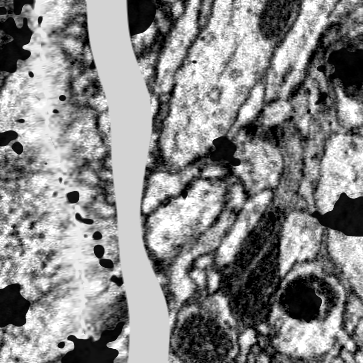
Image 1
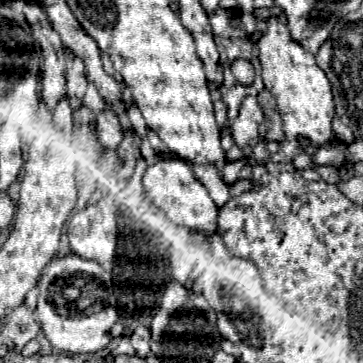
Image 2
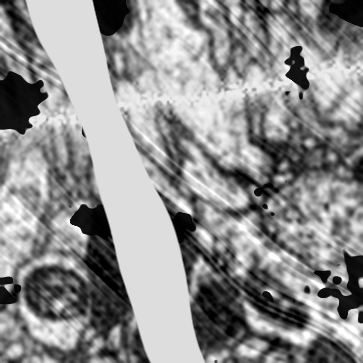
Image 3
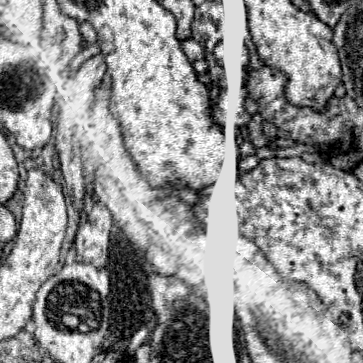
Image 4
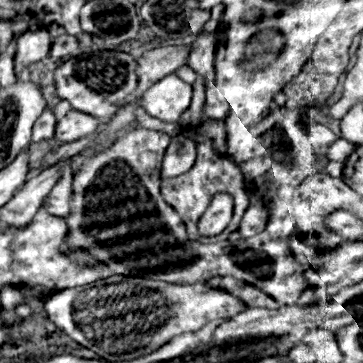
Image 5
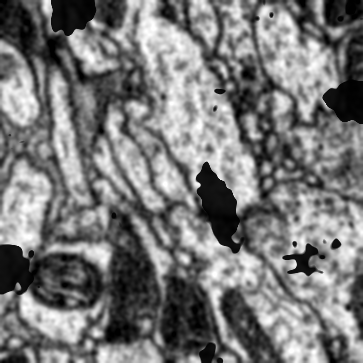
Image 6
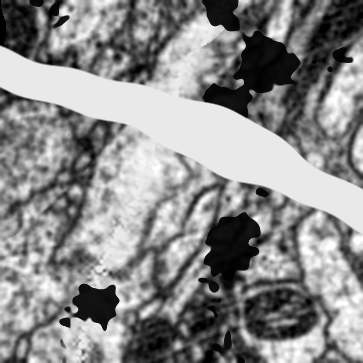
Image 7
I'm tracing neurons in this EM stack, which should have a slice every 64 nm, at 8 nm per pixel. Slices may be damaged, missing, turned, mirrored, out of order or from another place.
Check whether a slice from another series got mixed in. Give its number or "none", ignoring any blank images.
5

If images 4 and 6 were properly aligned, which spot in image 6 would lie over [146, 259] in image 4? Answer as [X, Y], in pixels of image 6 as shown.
[151, 238]

